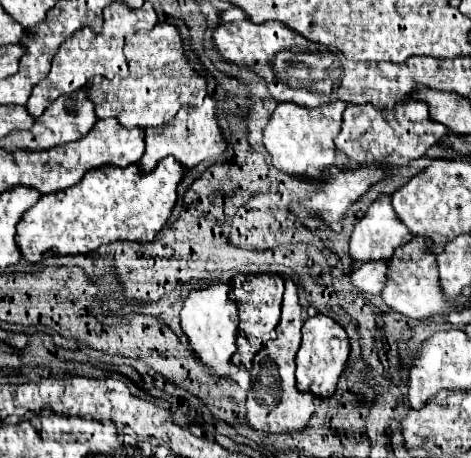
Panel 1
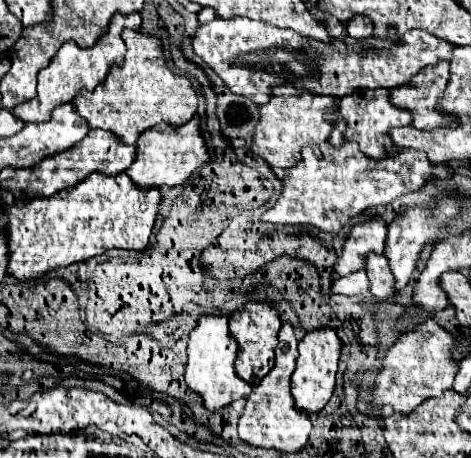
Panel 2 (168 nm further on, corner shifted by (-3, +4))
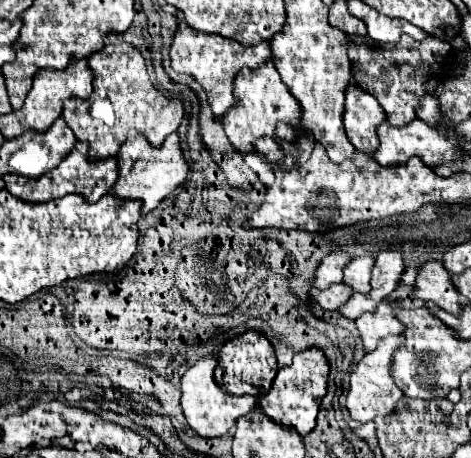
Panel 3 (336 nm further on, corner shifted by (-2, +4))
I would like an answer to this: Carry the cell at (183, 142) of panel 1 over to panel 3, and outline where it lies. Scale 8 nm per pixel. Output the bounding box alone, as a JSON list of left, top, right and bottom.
[113,133,189,213]

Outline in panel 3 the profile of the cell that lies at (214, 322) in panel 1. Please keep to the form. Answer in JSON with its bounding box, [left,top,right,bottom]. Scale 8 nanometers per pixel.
[181,351,257,437]

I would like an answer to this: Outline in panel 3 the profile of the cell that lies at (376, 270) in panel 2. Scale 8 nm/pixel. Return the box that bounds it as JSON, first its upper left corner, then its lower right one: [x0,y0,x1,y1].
[345,255,375,293]

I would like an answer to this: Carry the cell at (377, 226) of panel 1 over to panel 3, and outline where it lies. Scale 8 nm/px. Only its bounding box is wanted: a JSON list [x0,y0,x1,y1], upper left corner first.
[315,249,353,289]

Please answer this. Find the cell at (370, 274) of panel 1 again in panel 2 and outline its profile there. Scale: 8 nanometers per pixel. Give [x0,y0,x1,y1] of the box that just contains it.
[332,269,370,299]

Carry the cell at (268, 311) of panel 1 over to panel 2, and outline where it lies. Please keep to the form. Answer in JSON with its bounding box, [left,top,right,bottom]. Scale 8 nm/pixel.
[230,303,282,387]

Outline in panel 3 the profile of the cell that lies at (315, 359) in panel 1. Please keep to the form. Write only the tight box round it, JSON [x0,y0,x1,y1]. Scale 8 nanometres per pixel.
[259,347,329,435]

